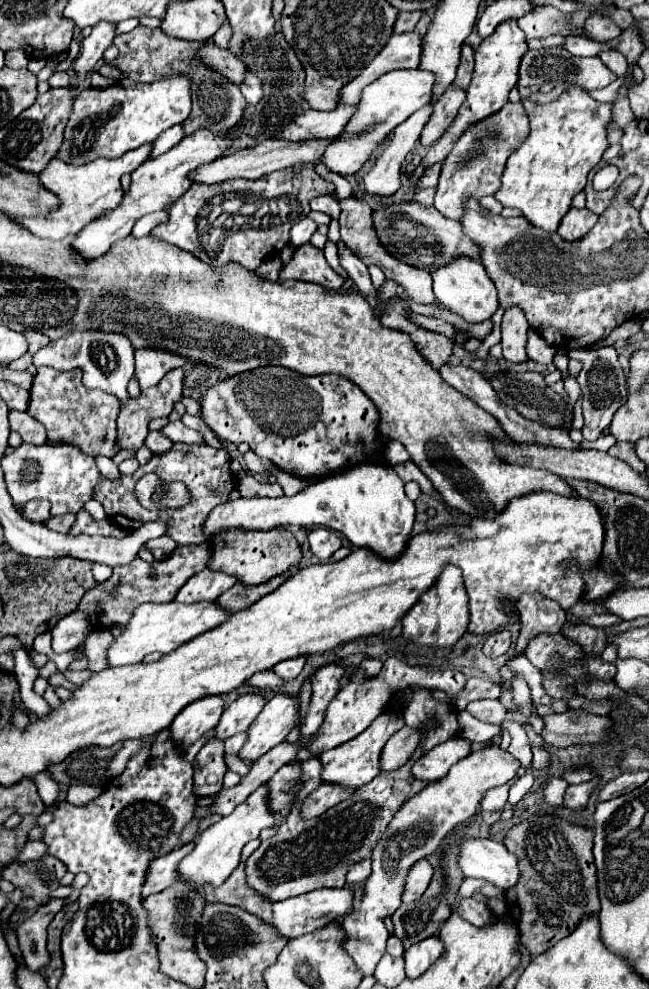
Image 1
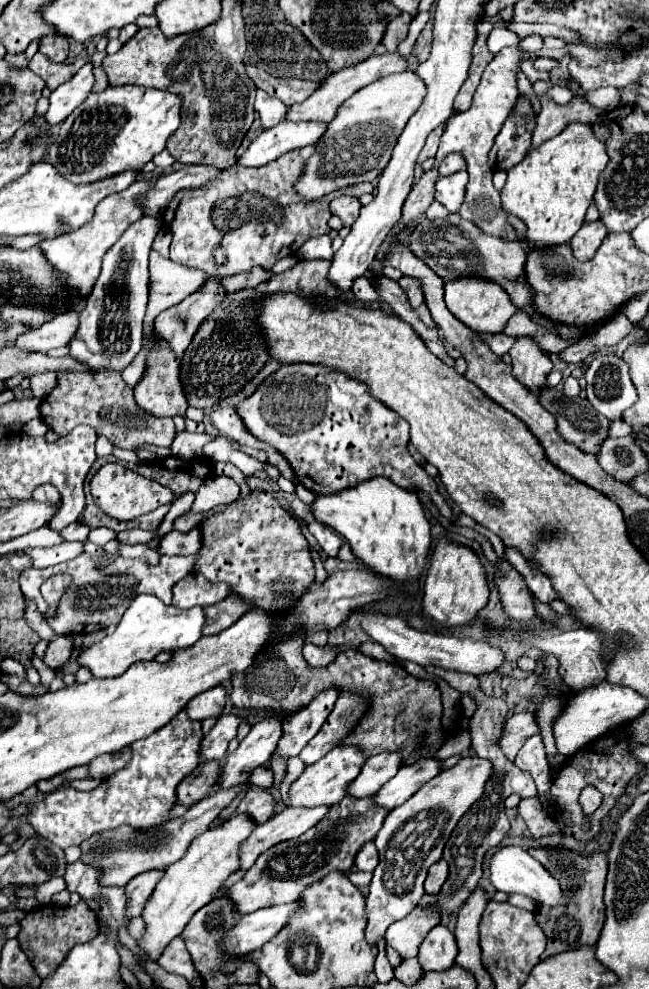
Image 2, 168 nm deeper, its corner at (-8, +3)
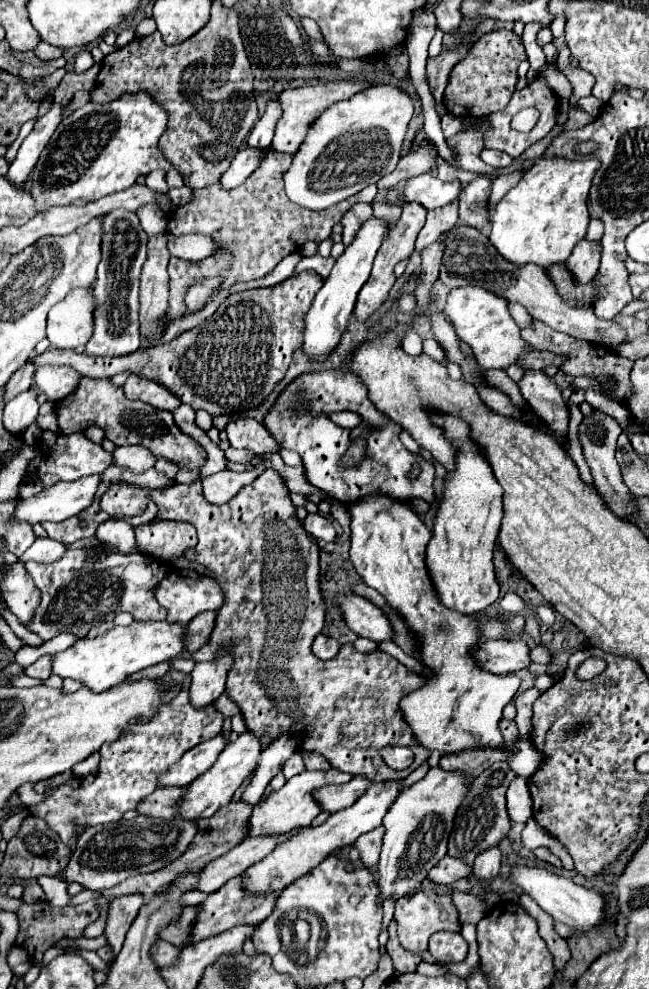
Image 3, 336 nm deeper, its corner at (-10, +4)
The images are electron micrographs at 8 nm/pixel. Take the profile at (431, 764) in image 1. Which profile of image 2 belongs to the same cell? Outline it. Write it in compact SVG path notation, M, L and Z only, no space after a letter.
M423 757L413 765L403 765L399 773L377 791L377 805L387 809L399 807L413 793L417 793L421 785L431 781L441 769L443 769L443 761L435 757Z

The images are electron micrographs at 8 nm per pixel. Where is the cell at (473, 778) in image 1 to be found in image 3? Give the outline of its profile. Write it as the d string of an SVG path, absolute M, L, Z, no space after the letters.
M431 768L423 780L415 782L411 788L403 788L397 794L397 800L389 806L389 812L385 814L387 832L383 836L383 850L381 850L381 860L379 860L381 900L385 900L387 896L393 896L393 898L409 896L415 890L419 890L423 880L427 878L427 872L447 854L447 838L453 828L453 816L471 784L465 780L467 778L461 772L445 772L441 768Z

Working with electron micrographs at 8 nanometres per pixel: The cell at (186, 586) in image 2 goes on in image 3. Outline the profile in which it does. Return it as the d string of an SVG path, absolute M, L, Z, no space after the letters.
M171 568L169 576L165 576L165 580L161 580L161 584L157 584L157 602L167 610L167 622L175 622L175 624L187 624L191 622L197 614L205 612L205 610L219 610L223 604L223 592L217 584L215 578L209 576L201 576L191 568Z

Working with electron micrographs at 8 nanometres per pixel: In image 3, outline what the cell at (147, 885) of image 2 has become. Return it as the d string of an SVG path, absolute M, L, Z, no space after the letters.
M139 894L121 896L121 898L115 898L109 904L103 936L107 938L107 944L113 950L113 958L119 954L119 950L123 946L123 940L125 940L125 934L131 928L131 924L133 924L141 906L143 906L143 900L141 900Z

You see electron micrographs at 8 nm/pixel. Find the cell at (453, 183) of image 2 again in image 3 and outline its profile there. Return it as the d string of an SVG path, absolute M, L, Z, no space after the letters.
M427 172L407 180L401 192L401 202L417 202L425 210L435 210L453 202L459 196L459 192L459 182L441 182L437 174Z

